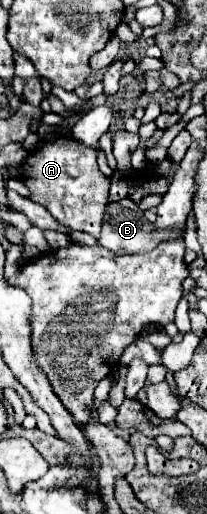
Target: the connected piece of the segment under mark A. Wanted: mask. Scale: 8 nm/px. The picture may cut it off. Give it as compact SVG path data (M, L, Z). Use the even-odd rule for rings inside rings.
M54 135L42 141L38 149L28 155L28 159L22 163L20 179L24 179L26 187L30 189L30 199L44 205L56 221L68 225L74 231L100 237L110 181L100 173L94 149L72 137Z

